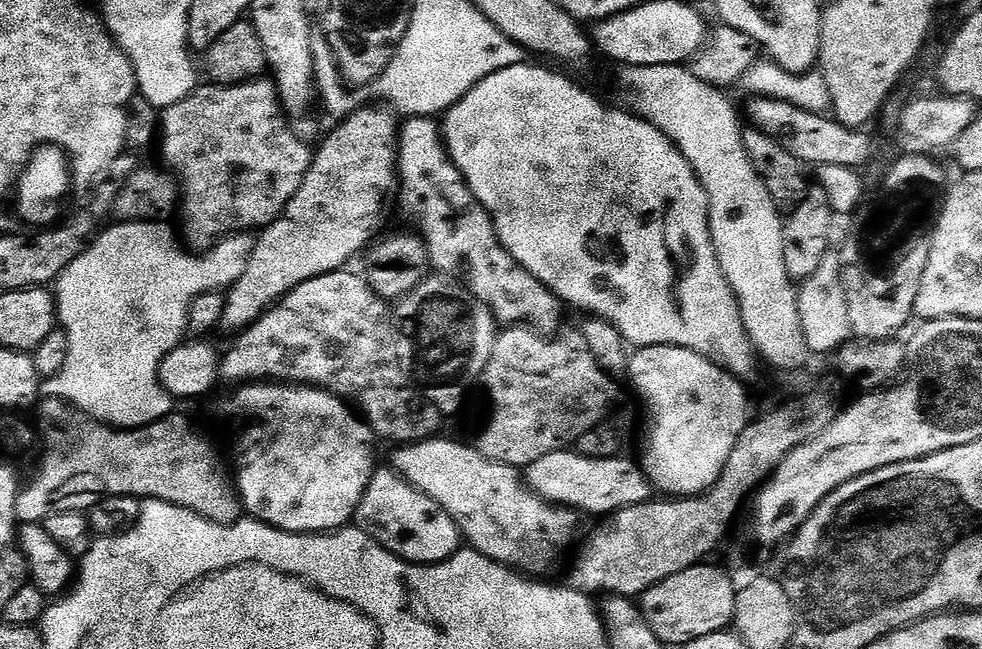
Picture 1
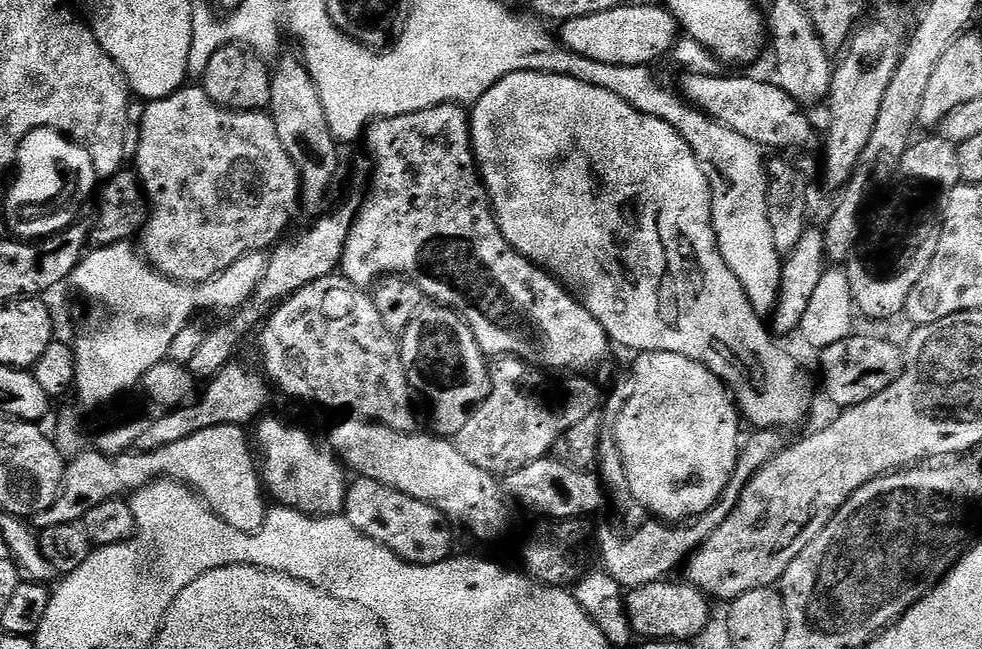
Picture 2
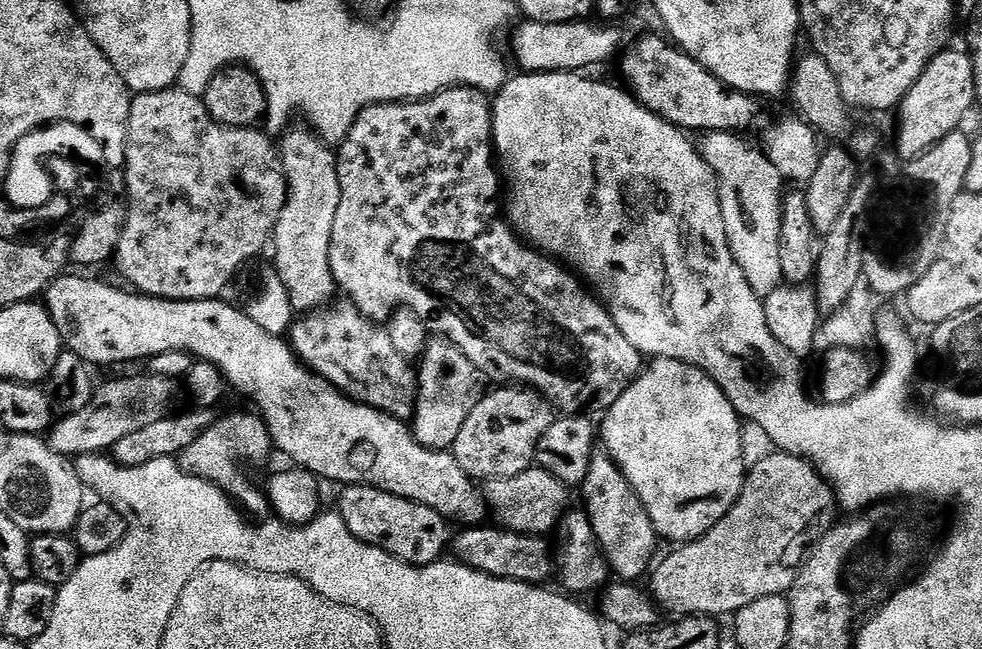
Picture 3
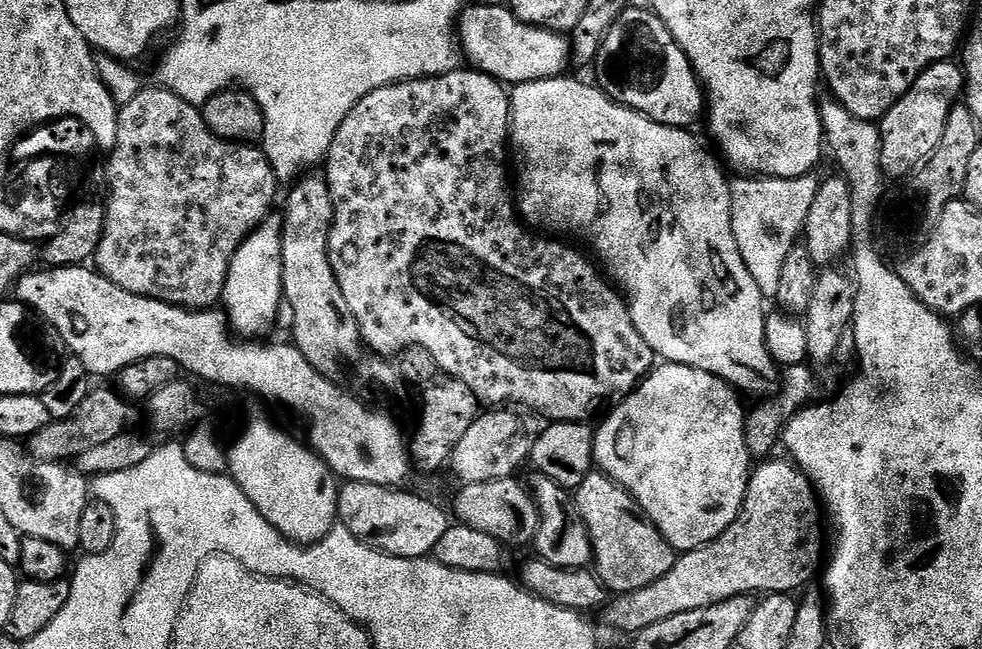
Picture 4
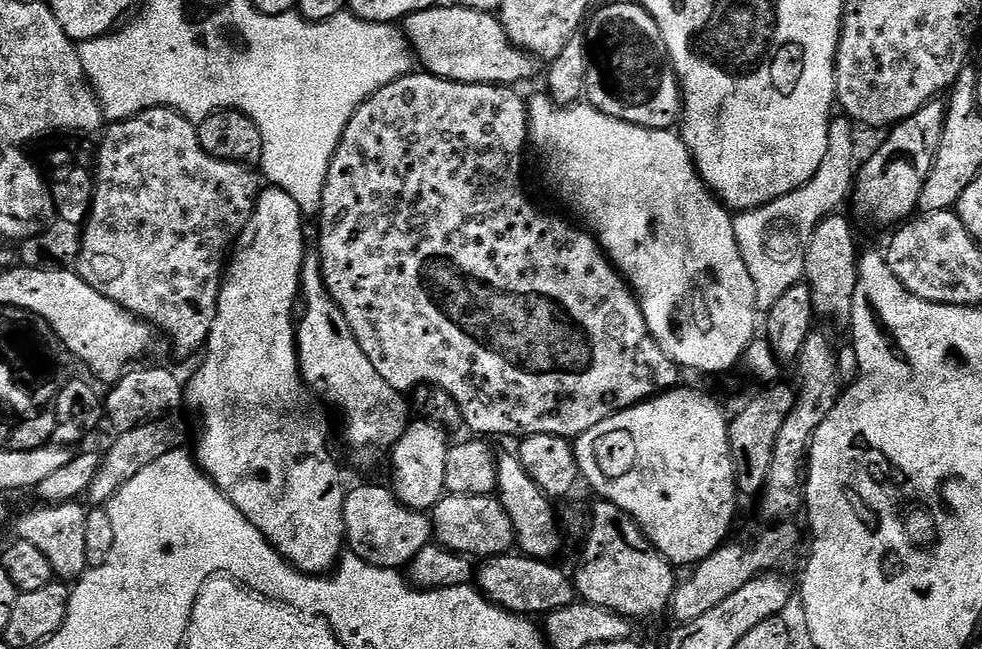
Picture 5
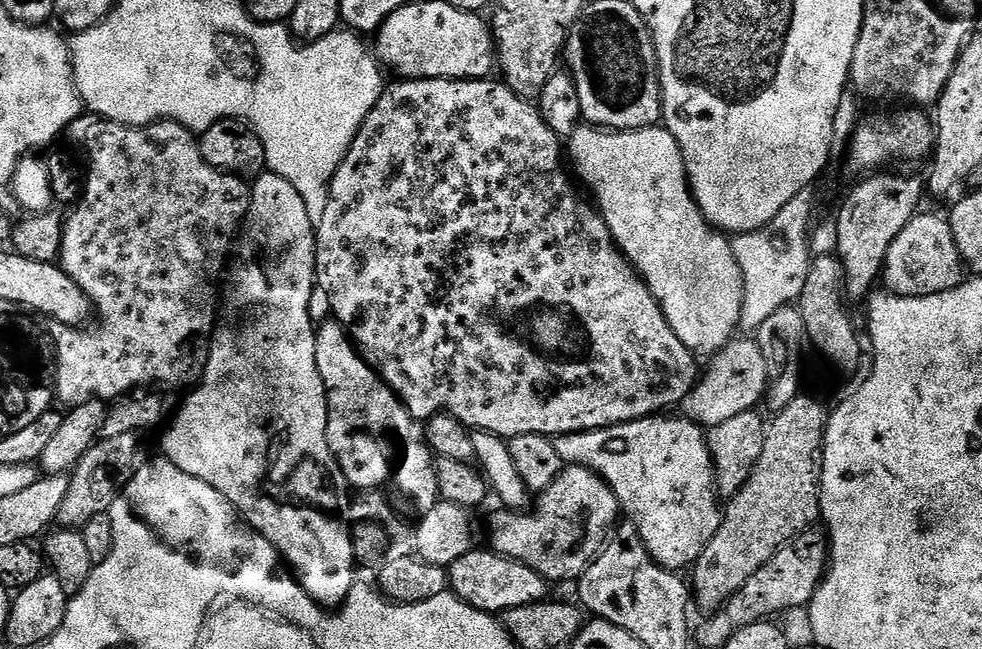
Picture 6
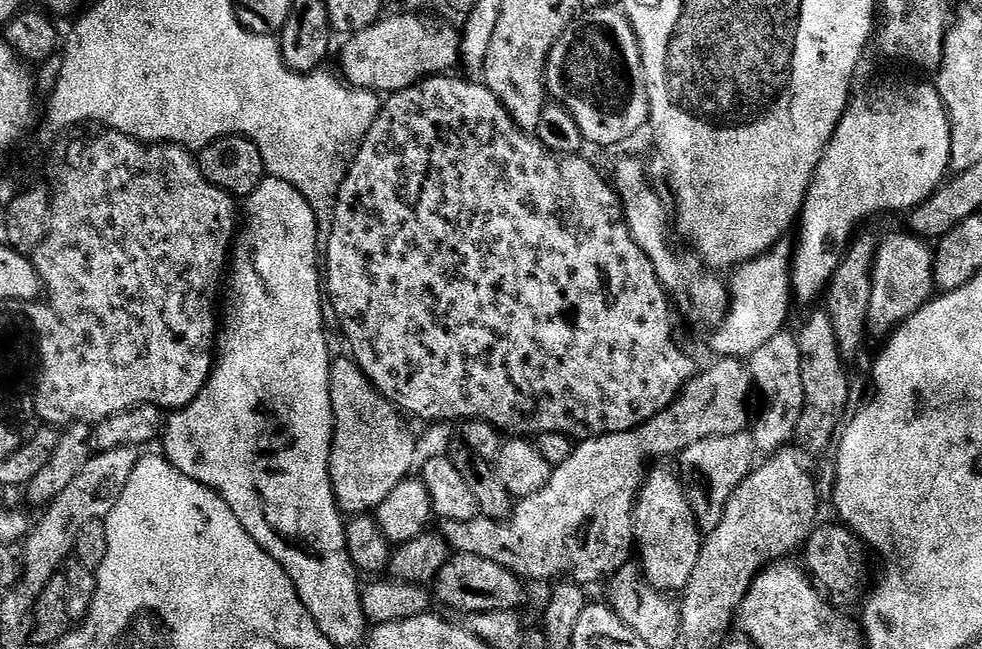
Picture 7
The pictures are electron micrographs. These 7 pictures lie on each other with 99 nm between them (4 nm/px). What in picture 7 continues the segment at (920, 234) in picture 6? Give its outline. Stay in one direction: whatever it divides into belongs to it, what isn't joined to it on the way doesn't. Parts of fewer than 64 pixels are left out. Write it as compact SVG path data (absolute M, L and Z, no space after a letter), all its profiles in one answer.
M907 230L880 236L876 245L876 257L872 267L872 289L870 290L870 314L868 330L874 337L896 331L905 320L910 319L919 308L923 308L934 296L934 248L927 240L912 235Z

